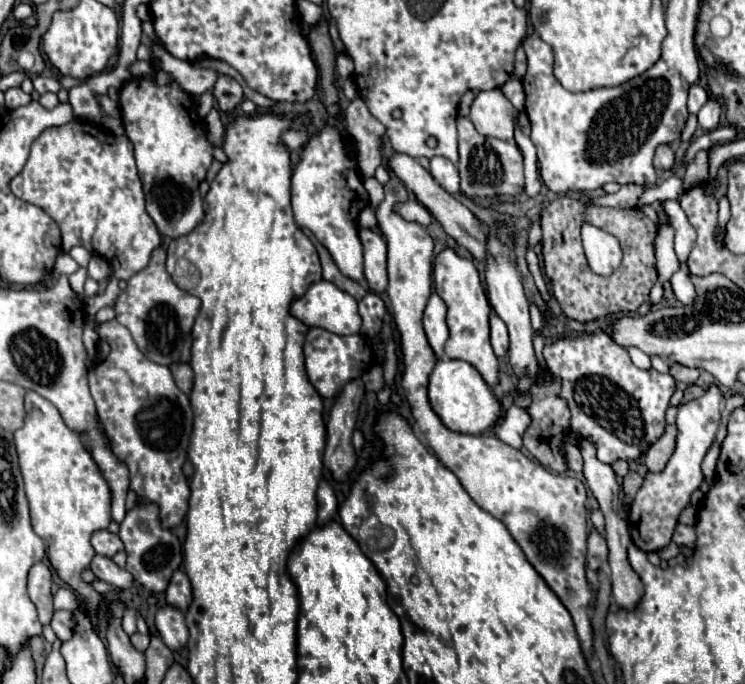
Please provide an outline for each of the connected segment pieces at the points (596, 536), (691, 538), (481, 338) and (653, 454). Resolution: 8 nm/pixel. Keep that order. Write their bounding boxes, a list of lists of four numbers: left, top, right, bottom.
[[588,529,608,571],[672,523,696,547],[434,249,498,387],[646,407,676,471]]

